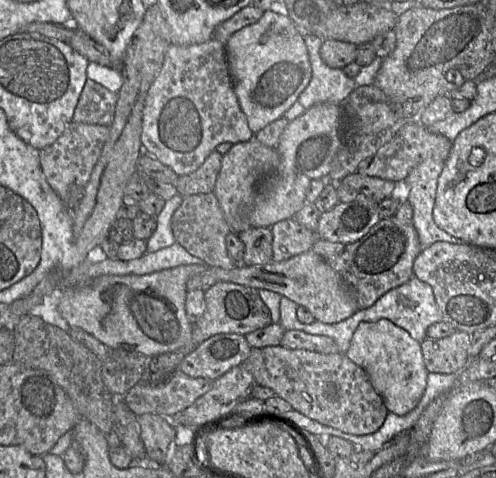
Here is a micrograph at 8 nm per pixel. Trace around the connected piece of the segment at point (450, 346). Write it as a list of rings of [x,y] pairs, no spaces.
[[[460,330],[443,338],[426,338],[420,343],[428,372],[441,374],[462,371],[471,361],[468,353],[470,345],[471,334]]]

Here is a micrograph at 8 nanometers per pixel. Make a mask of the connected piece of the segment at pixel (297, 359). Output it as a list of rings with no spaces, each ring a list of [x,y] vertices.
[[[284,346],[252,348],[248,358],[240,365],[252,373],[258,385],[271,388],[292,408],[305,416],[342,432],[366,435],[376,432],[384,423],[388,409],[382,397],[373,388],[366,372],[343,353],[323,354]]]

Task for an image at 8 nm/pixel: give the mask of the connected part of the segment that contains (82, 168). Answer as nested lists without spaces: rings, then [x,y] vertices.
[[[71,122],[62,135],[51,145],[40,150],[40,166],[48,184],[59,195],[65,205],[75,209],[83,198],[85,187],[102,149],[109,137],[107,125]]]

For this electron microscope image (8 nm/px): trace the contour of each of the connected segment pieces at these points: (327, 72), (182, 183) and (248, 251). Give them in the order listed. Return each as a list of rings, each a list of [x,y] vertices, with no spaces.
[[[315,34],[305,35],[305,44],[308,49],[312,75],[309,84],[299,95],[298,101],[295,102],[285,113],[289,121],[299,117],[306,110],[318,103],[336,103],[342,104],[348,95],[359,85],[371,85],[374,83],[377,72],[379,71],[384,58],[376,56],[376,58],[367,66],[362,66],[355,78],[349,77],[342,68],[332,68],[328,66],[320,55],[320,48],[323,39]]]
[[[213,151],[196,171],[178,176],[174,183],[178,194],[185,197],[213,192],[223,155]]]
[[[249,227],[238,233],[244,244],[242,265],[263,265],[272,261],[273,235],[268,227]]]

